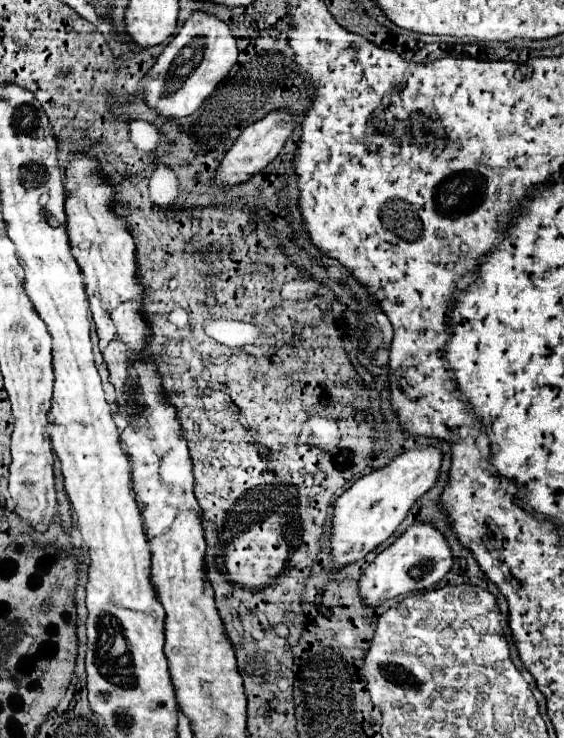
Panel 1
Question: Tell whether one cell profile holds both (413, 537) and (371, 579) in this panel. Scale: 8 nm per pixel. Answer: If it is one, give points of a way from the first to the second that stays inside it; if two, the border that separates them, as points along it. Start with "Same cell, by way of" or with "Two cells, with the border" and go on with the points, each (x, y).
Same cell, by way of (405, 560), (371, 577)

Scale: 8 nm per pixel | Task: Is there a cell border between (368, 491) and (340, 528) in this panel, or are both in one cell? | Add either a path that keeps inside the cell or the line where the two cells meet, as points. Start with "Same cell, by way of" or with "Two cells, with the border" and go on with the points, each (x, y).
Same cell, by way of (349, 506)

